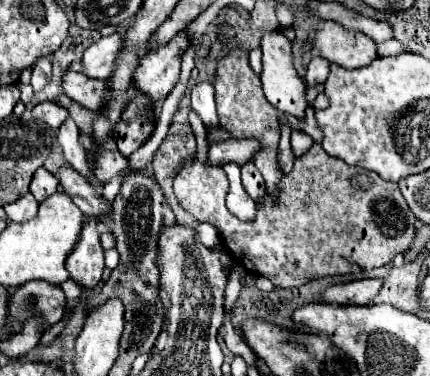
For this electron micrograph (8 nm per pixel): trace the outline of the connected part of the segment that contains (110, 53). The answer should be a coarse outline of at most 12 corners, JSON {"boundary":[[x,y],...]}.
{"boundary":[[122,35],[102,37],[82,57],[82,73],[108,79]]}

